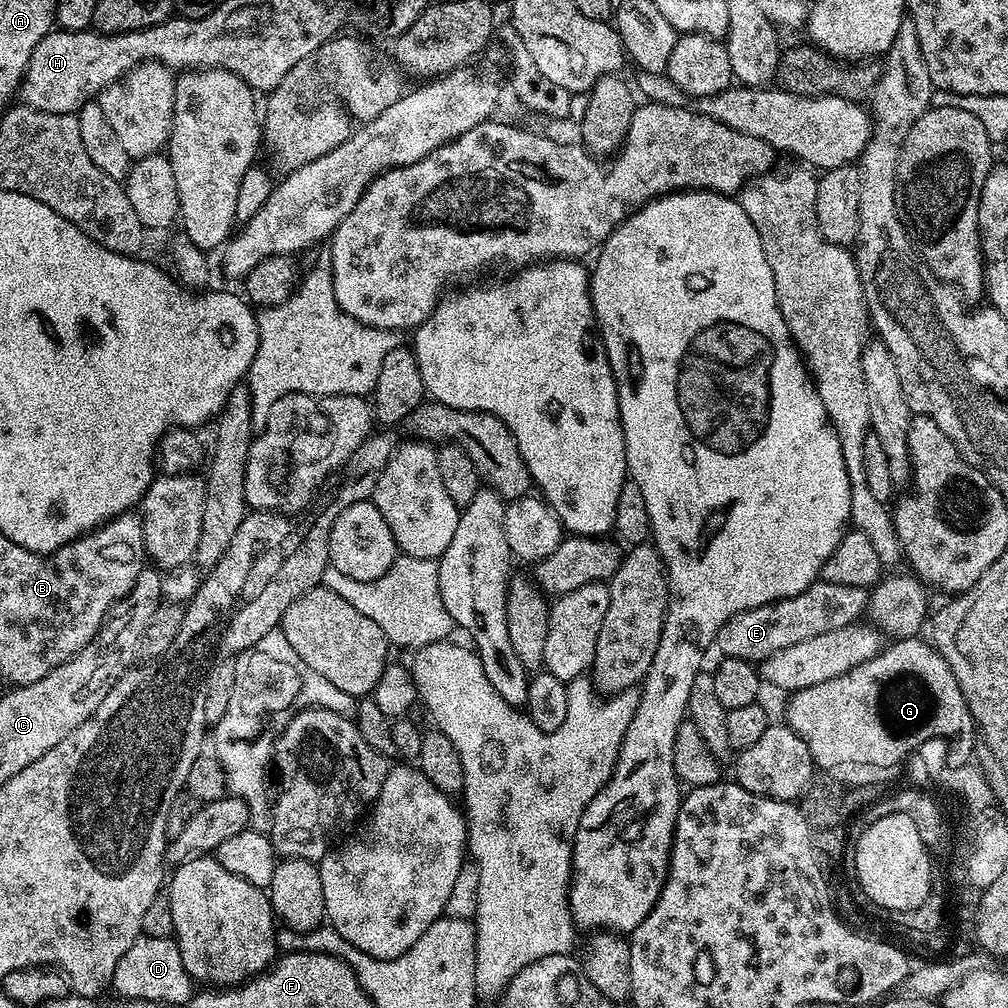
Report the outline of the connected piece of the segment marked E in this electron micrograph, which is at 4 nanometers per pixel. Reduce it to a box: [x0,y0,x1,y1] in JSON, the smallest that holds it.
[715,579,869,662]

